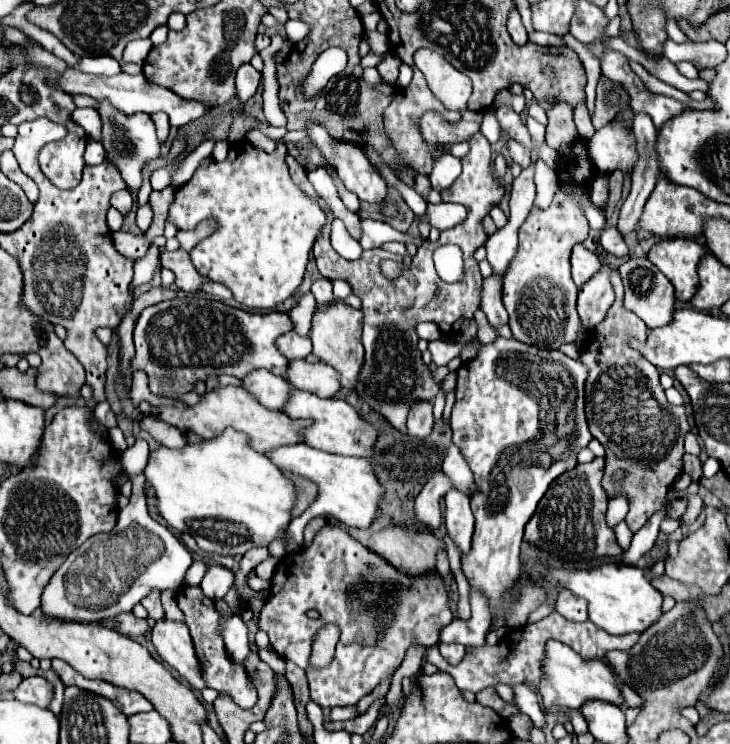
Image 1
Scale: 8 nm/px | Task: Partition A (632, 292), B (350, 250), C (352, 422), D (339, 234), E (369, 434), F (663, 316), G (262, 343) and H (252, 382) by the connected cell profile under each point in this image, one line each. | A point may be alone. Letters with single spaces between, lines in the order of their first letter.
A F
B D
C E
G
H

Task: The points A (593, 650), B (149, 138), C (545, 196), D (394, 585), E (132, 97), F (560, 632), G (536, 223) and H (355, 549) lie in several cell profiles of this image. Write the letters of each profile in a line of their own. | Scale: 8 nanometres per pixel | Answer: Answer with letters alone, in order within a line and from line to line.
A F
B
C
D H
E
G

